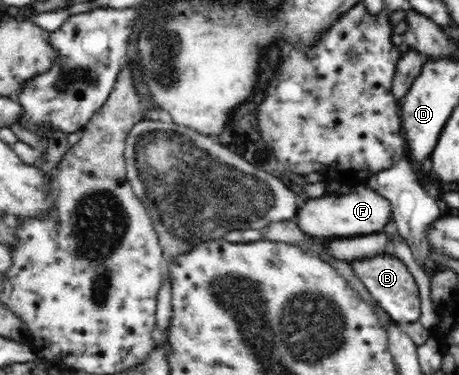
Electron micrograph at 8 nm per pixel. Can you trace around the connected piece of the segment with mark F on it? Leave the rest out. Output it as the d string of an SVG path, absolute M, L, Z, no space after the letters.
M367 186L352 188L348 194L322 196L308 200L298 210L298 226L312 238L349 238L382 232L384 225L392 219L391 203Z

